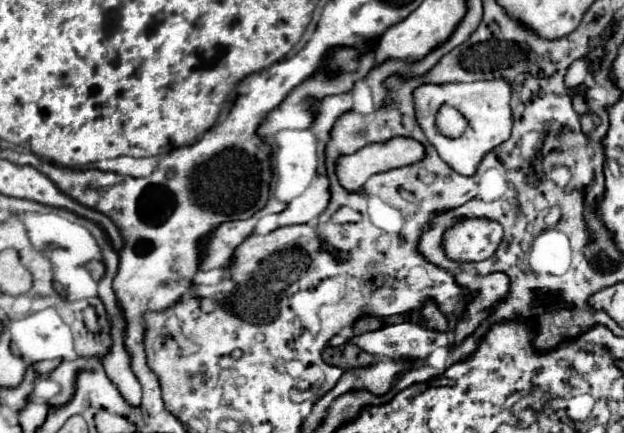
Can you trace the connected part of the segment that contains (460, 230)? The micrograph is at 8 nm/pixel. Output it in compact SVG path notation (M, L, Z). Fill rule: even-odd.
M465 220L445 234L447 256L459 262L479 262L495 254L503 228L489 220Z

